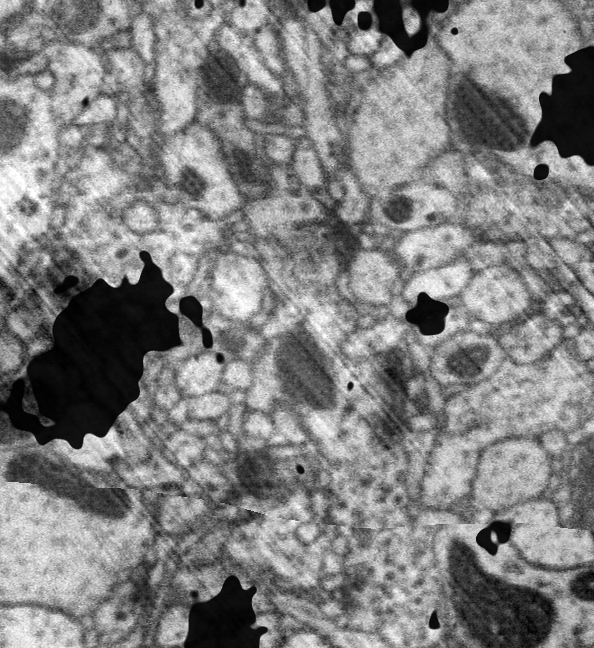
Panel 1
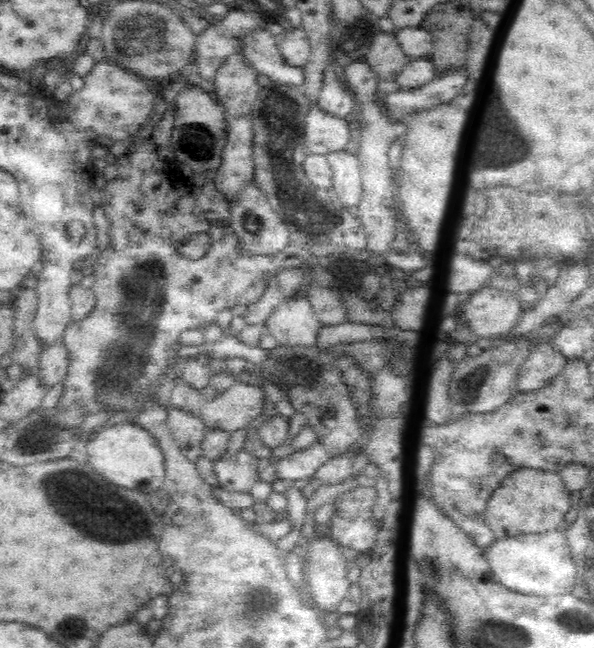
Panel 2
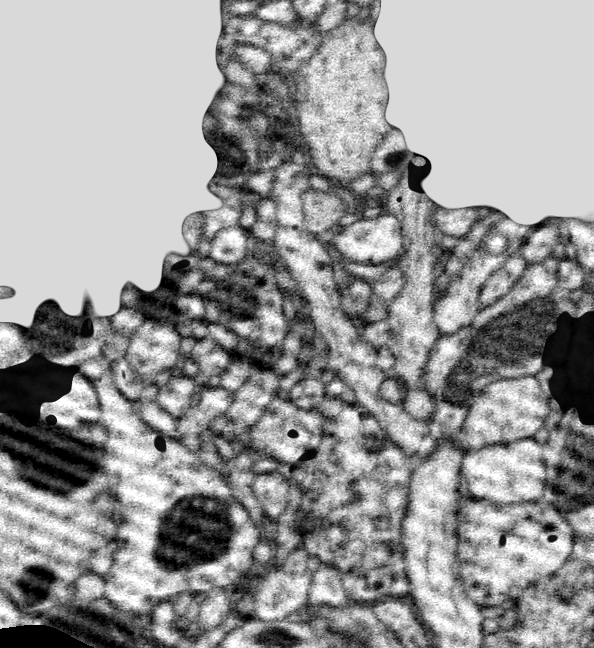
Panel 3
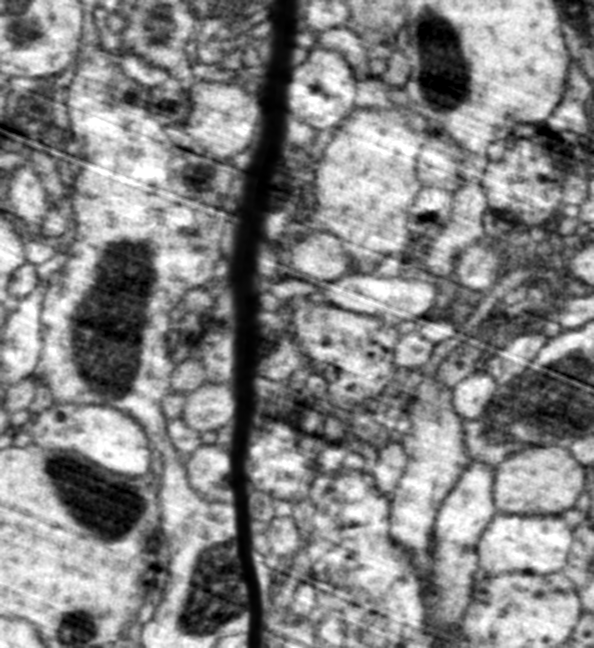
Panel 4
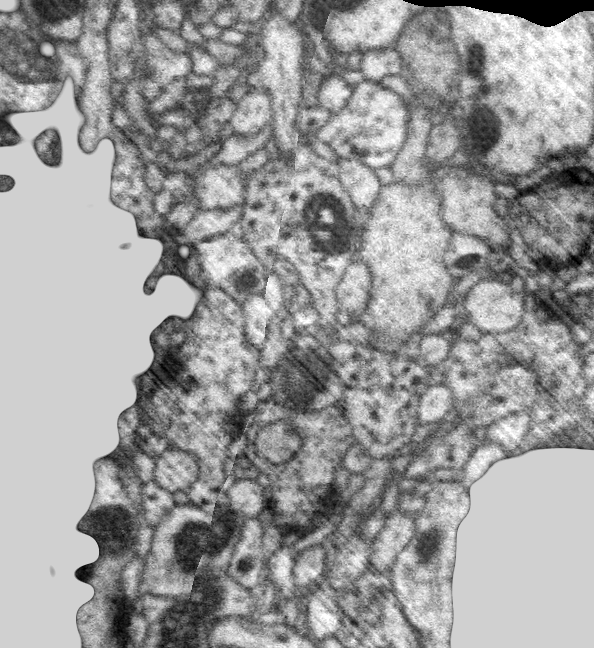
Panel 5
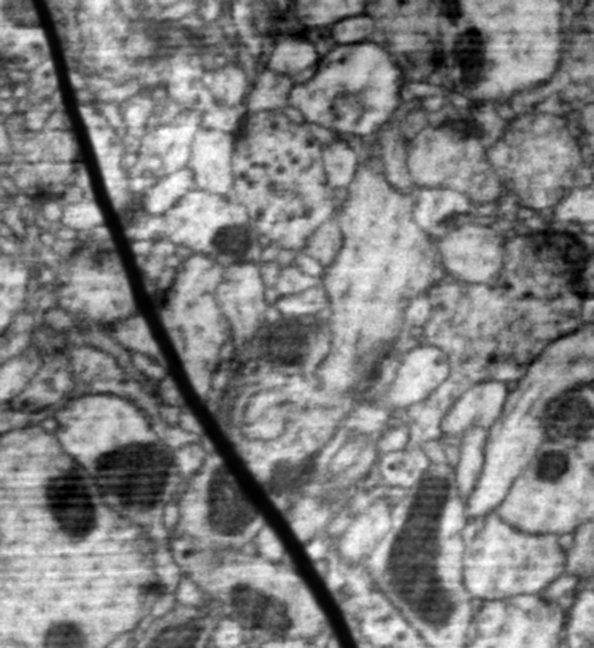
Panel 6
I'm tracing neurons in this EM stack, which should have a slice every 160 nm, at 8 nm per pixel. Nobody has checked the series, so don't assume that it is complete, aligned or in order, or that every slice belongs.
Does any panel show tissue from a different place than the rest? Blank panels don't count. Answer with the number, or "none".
none

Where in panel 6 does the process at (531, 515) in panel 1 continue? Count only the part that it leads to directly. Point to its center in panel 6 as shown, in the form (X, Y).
(498, 562)

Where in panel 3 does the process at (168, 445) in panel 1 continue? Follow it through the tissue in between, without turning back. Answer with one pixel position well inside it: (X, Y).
(176, 398)

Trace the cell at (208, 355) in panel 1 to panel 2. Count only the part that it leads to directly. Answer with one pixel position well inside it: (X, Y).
(233, 410)

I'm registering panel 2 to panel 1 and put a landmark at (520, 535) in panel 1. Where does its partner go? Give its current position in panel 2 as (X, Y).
(501, 559)

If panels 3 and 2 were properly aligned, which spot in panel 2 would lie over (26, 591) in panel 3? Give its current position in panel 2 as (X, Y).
(64, 644)

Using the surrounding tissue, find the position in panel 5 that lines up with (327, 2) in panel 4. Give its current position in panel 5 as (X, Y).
(384, 45)

